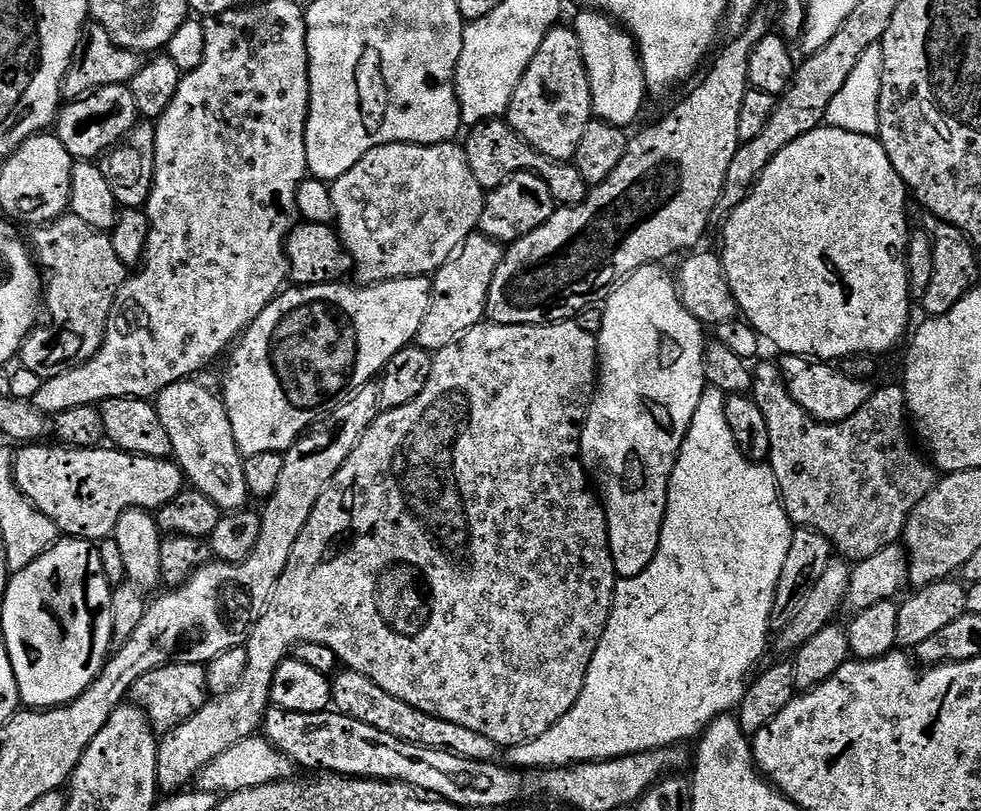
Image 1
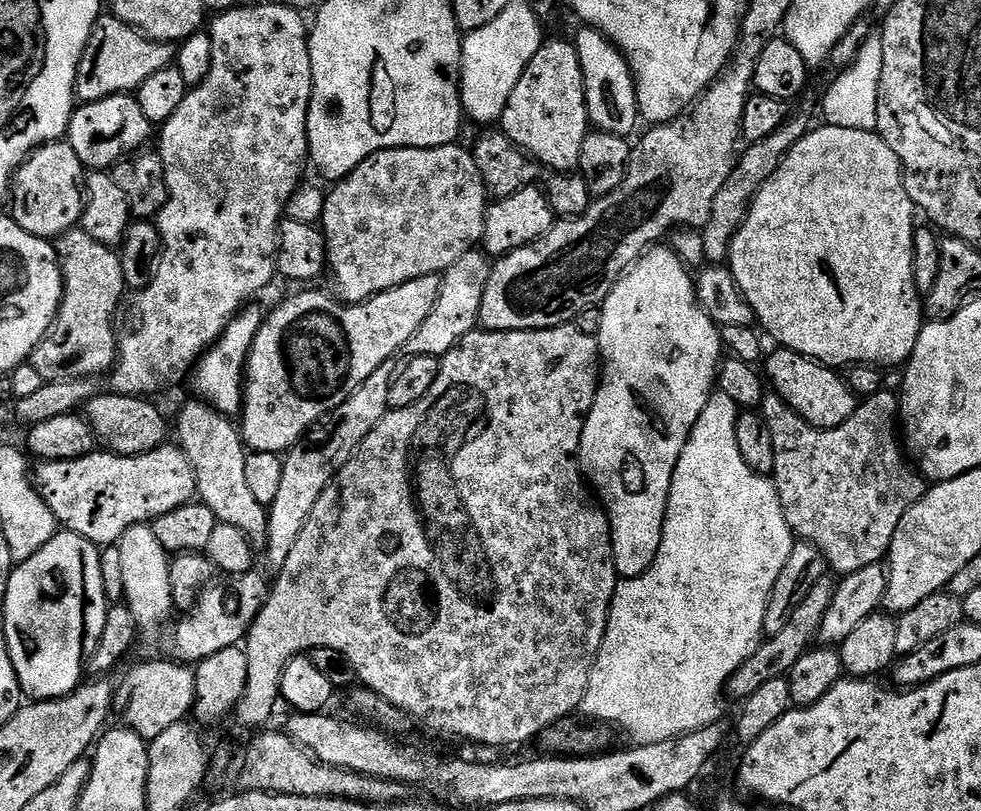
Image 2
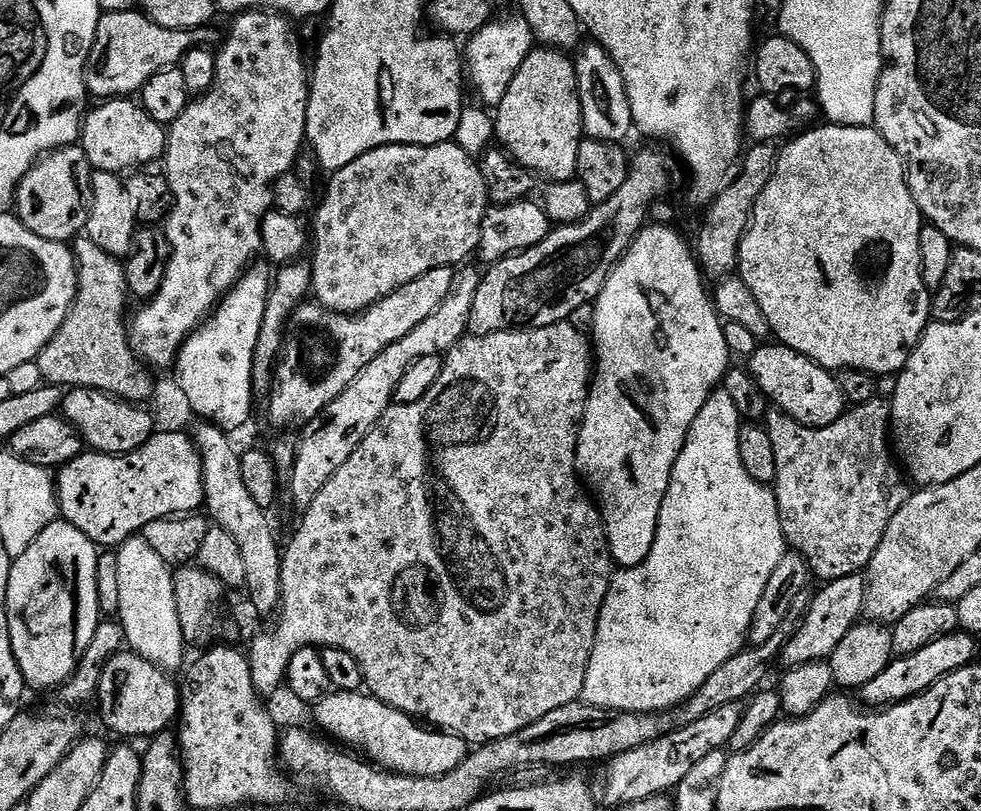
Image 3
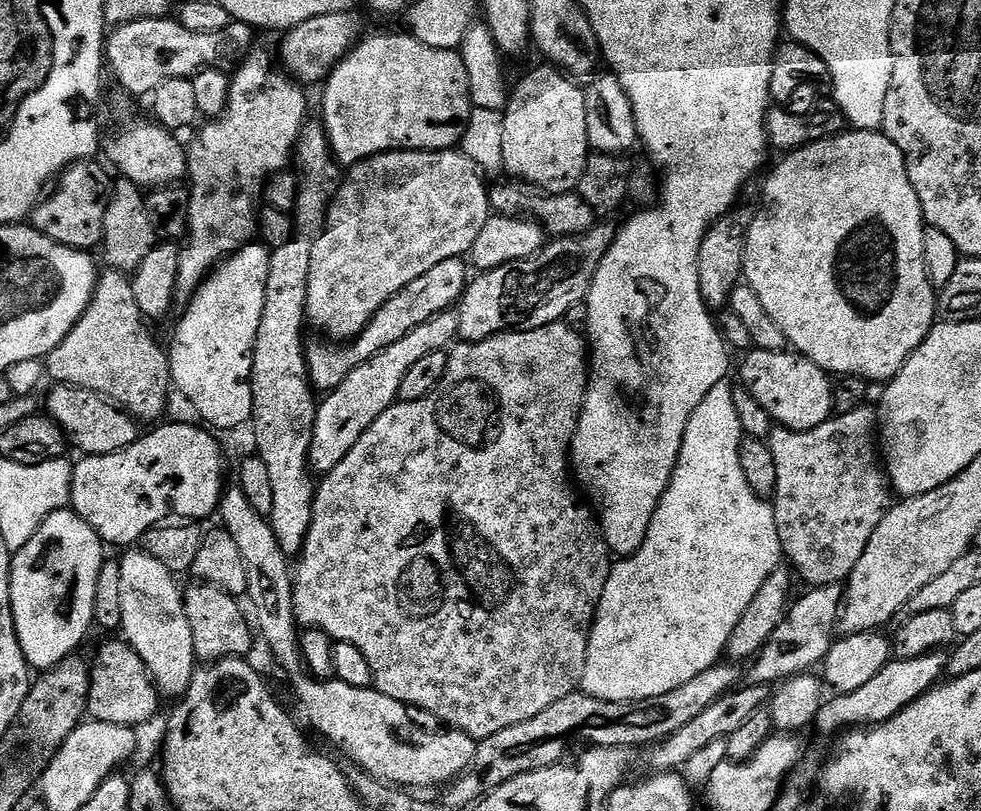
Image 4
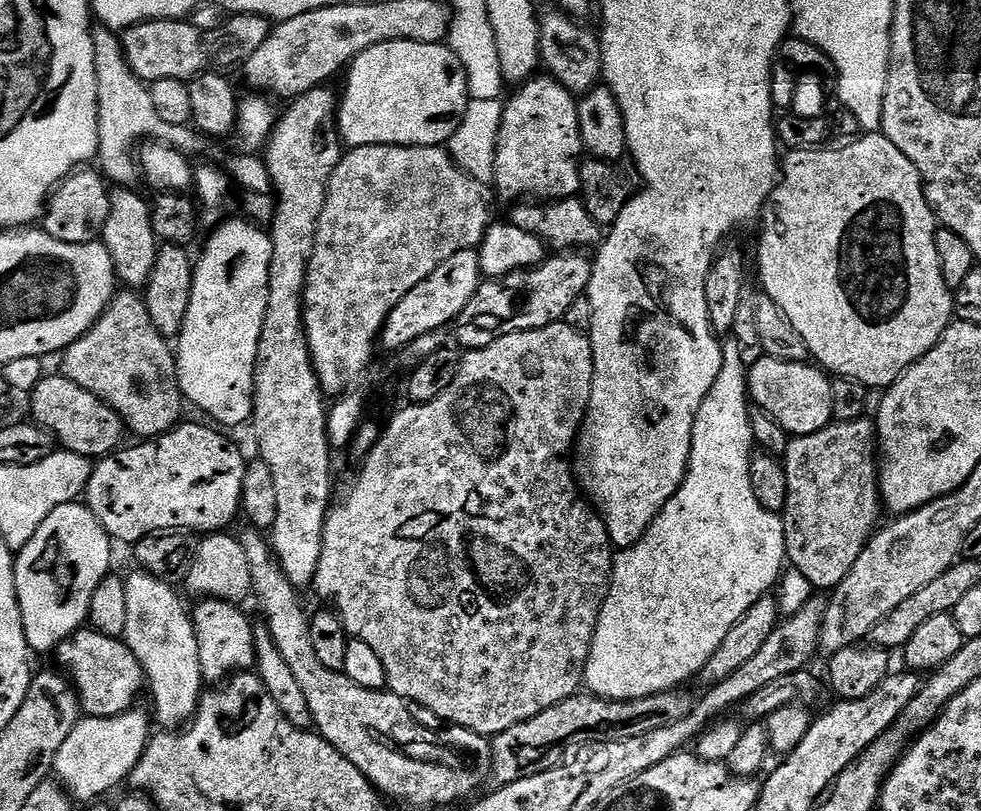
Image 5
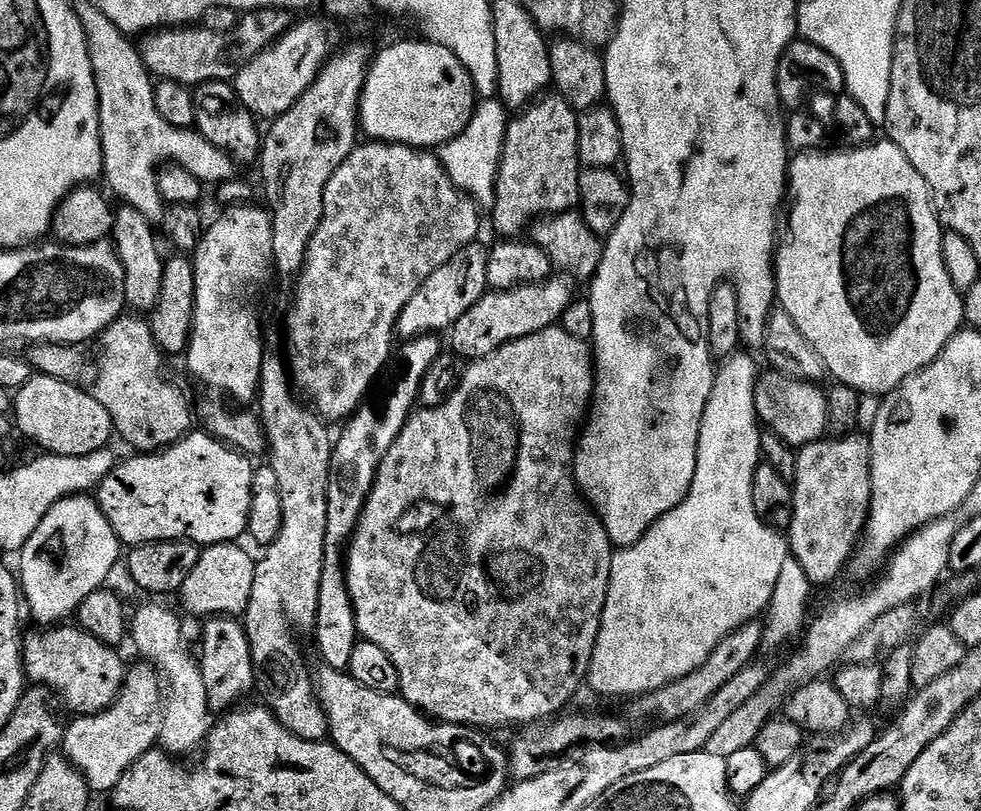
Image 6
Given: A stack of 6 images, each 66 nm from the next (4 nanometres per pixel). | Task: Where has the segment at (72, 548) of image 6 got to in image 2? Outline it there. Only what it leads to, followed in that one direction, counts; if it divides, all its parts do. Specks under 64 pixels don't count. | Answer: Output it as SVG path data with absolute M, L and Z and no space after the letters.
M60 530L50 542L46 542L46 546L42 546L42 550L38 550L38 554L19 561L12 569L6 598L2 601L2 626L6 630L10 662L14 662L21 693L33 701L61 700L75 692L85 679L86 658L91 658L98 650L110 607L102 586L100 553L101 549L86 538Z

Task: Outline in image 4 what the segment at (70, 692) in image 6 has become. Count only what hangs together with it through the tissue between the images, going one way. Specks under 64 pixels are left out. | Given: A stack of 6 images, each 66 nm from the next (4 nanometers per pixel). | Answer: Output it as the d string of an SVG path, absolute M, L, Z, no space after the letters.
M117 638L104 644L96 652L96 661L90 664L92 670L92 689L88 699L91 719L110 722L114 726L136 728L148 724L160 708L161 693L148 673L148 667L139 654L123 639Z

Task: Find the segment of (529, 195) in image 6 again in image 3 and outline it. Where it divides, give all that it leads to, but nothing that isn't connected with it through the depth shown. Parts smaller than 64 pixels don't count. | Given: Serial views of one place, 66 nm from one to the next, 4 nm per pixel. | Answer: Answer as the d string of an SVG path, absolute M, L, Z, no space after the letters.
M533 47L526 62L522 62L522 66L518 66L518 74L514 74L514 82L510 82L502 102L495 105L494 119L495 139L498 141L499 147L521 169L523 169L522 167L529 168L530 171L545 176L545 181L548 182L576 179L578 150L580 141L585 139L585 135L580 91L576 81L576 66L571 55L565 54L557 48Z

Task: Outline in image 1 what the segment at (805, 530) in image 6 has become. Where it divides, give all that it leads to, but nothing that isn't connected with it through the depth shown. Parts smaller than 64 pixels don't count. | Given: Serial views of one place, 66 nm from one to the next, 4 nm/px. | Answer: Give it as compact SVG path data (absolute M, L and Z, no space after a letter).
M757 363L752 368L752 391L758 410L766 417L770 430L770 467L780 490L780 503L793 525L821 532L833 549L849 562L859 562L878 554L903 537L908 516L930 494L938 472L927 459L912 449L908 428L904 425L908 397L899 383L876 388L871 398L850 418L840 424L814 422L790 394L783 371L772 364Z

